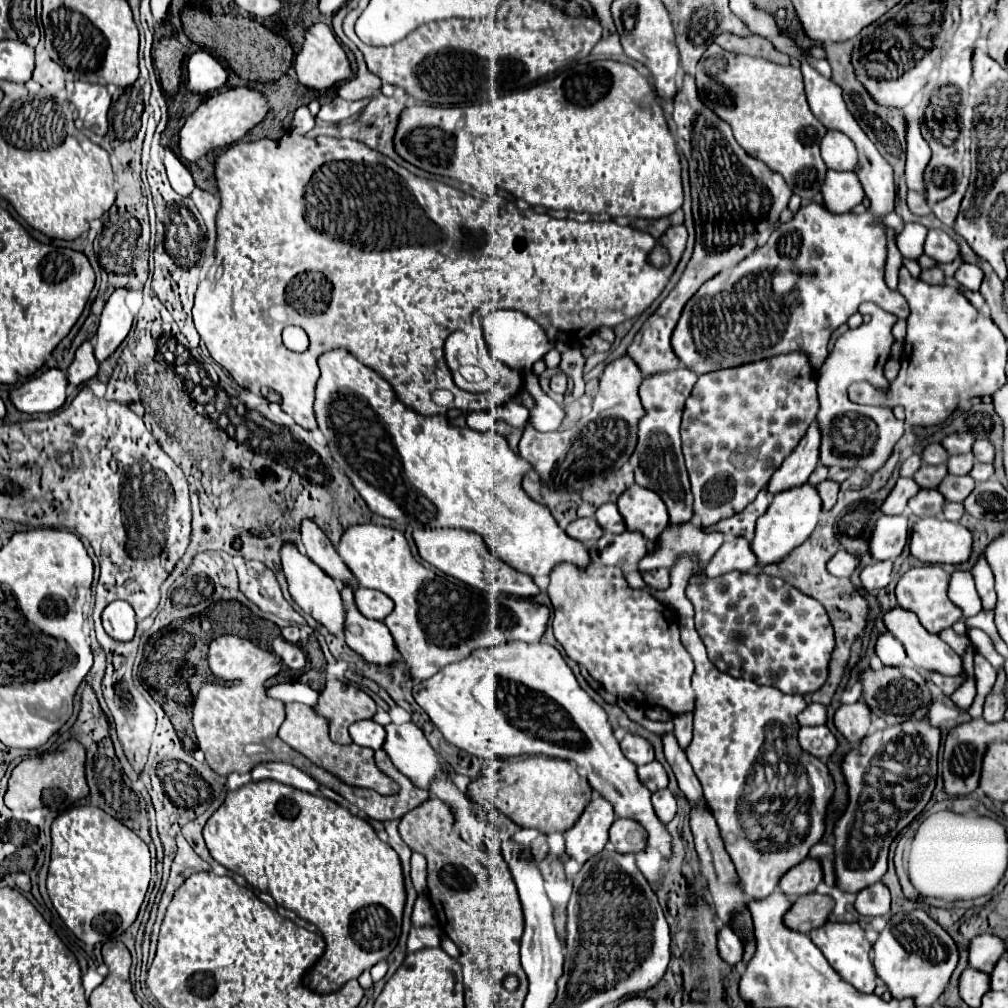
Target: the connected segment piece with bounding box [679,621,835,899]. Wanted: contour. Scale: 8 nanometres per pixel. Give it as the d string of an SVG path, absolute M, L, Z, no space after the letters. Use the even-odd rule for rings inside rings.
M679 623L681 641L685 649L691 653L695 661L693 689L697 693L695 701L695 727L693 739L687 747L689 763L695 769L697 779L703 787L703 797L713 811L717 825L721 827L721 837L725 839L725 849L729 851L737 873L741 875L741 883L745 887L745 895L753 899L763 899L773 893L779 885L779 879L797 863L801 863L809 849L823 837L825 833L825 817L827 805L835 793L835 781L823 761L815 755L803 751L799 747L797 731L797 715L807 707L803 695L785 695L777 687L757 685L747 679L735 679L727 673L721 673L707 657L705 645L691 623ZM803 813L809 819L809 825L803 833L795 827L795 817Z

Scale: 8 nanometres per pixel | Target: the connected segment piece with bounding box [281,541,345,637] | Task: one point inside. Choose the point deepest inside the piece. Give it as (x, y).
(312, 589)

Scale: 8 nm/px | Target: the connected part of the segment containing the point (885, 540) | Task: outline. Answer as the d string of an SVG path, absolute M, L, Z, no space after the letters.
M885 515L875 523L873 539L869 543L871 555L875 561L897 559L907 543L907 521L905 515Z

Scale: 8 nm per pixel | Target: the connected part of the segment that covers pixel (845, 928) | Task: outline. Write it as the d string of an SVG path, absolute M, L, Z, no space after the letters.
M829 921L825 927L813 929L809 933L811 941L821 949L829 965L839 973L839 977L861 993L873 993L875 989L875 969L871 963L871 943L865 939L865 931L859 927L859 923L837 923Z

